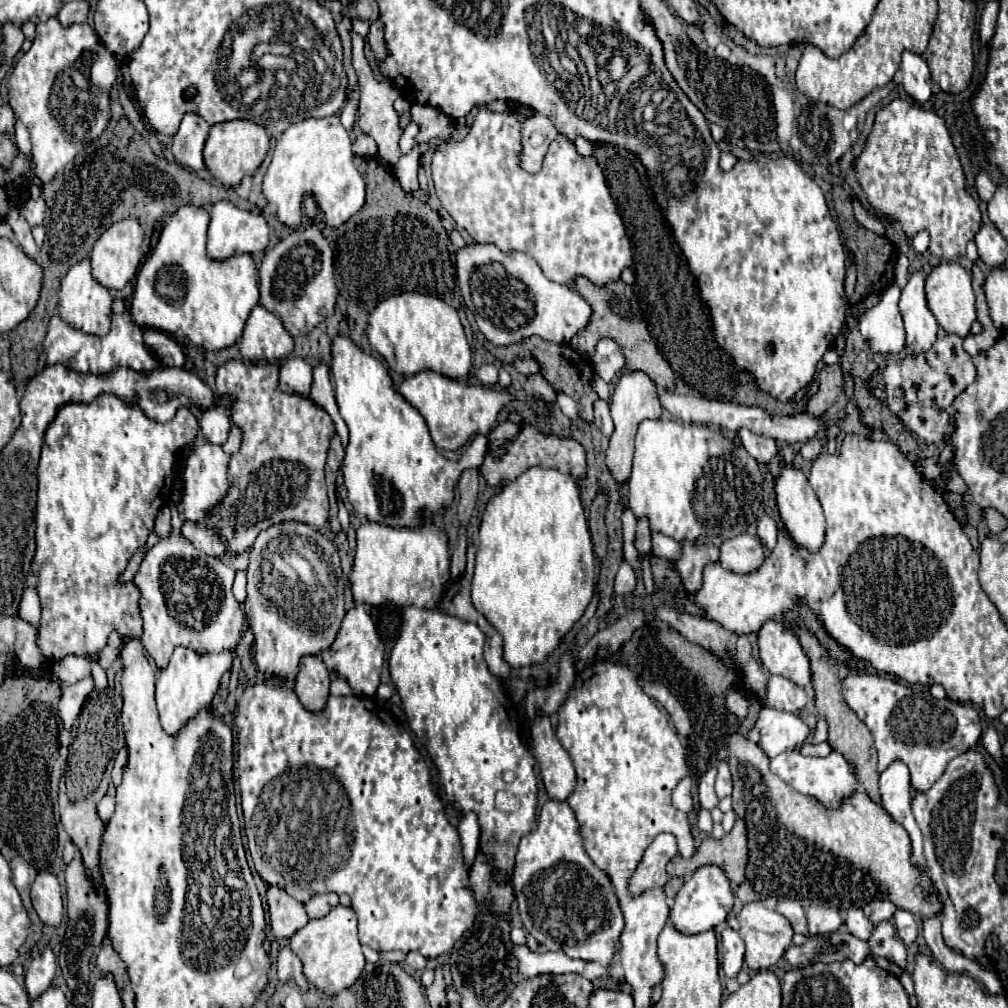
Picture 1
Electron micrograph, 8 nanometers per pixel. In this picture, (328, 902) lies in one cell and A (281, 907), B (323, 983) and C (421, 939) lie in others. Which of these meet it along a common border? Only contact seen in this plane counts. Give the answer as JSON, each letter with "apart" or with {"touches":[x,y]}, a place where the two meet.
{"A":{"touches":[306,912]},"B":{"touches":[326,914]},"C":{"touches":[321,893]}}

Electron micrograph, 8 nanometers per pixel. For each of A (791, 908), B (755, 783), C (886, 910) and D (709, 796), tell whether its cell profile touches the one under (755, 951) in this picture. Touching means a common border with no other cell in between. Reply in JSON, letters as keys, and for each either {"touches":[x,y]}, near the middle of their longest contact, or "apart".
{"A":{"touches":[784,917]},"B":{"touches":[753,901]},"C":"apart","D":"apart"}

